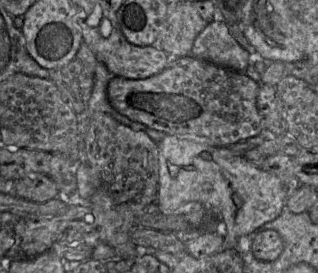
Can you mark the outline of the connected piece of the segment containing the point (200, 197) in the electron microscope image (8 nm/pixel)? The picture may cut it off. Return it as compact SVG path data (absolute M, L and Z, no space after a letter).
M166 135L158 143L158 190L156 203L166 215L174 215L179 207L189 203L200 203L208 212L220 218L219 230L224 238L222 249L235 248L238 240L253 235L264 224L276 219L286 204L283 182L273 173L256 166L243 155L232 153L228 147L212 146L202 139L191 139Z

